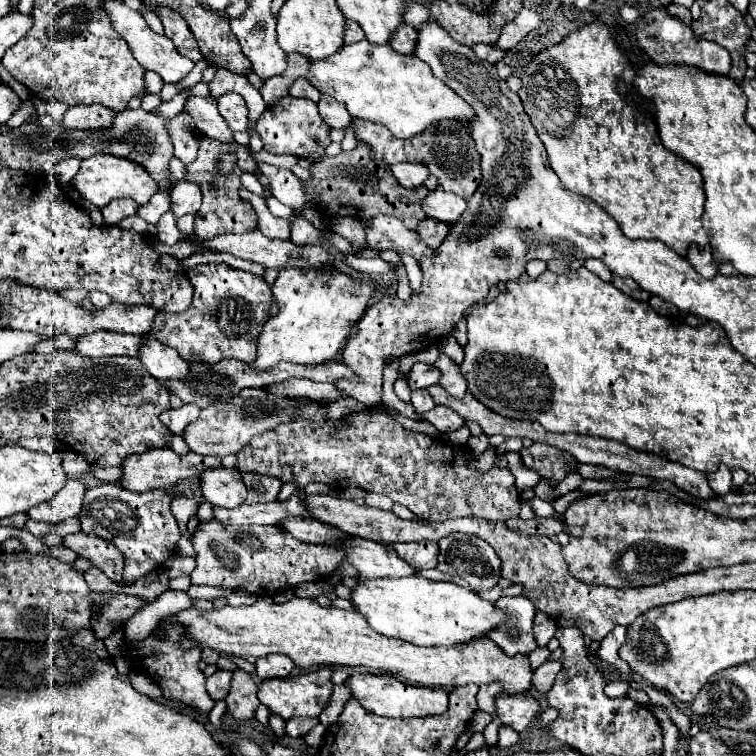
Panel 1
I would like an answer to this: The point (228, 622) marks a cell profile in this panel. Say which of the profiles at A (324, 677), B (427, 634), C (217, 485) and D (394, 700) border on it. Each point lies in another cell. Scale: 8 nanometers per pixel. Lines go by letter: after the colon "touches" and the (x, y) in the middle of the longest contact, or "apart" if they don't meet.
A: touches (319, 666)
B: touches (411, 641)
C: apart
D: touches (401, 679)

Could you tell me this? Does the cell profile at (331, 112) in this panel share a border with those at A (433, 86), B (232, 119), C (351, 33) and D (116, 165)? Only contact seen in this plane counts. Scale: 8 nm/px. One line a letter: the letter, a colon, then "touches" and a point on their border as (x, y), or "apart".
A: touches (341, 102)
B: apart
C: apart
D: apart

